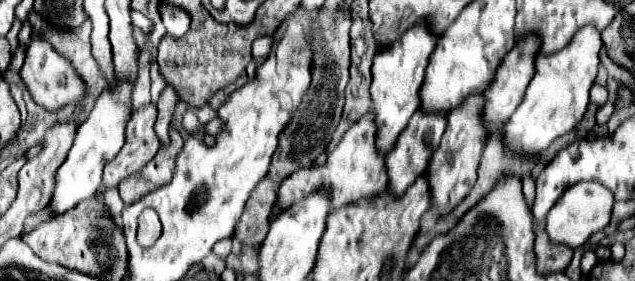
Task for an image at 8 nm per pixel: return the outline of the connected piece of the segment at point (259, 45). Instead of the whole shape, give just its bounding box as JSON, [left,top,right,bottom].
[252,37,272,63]

